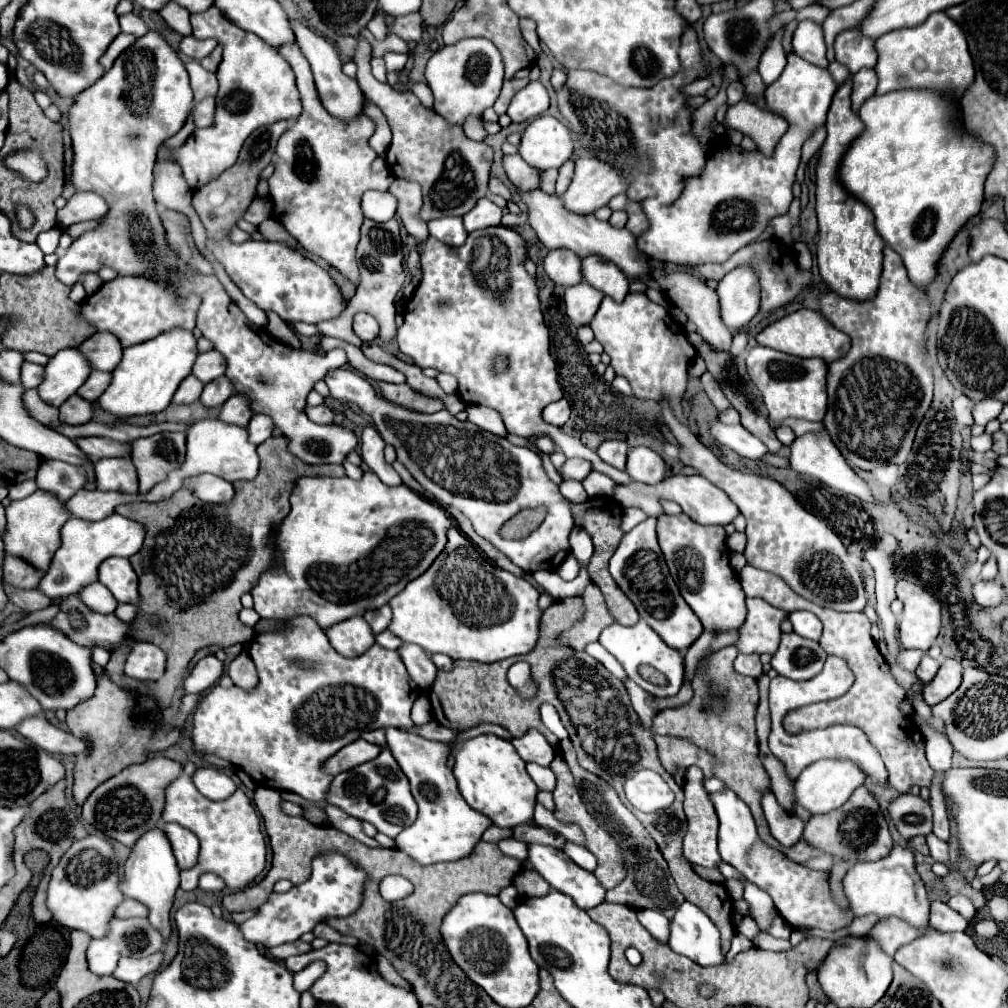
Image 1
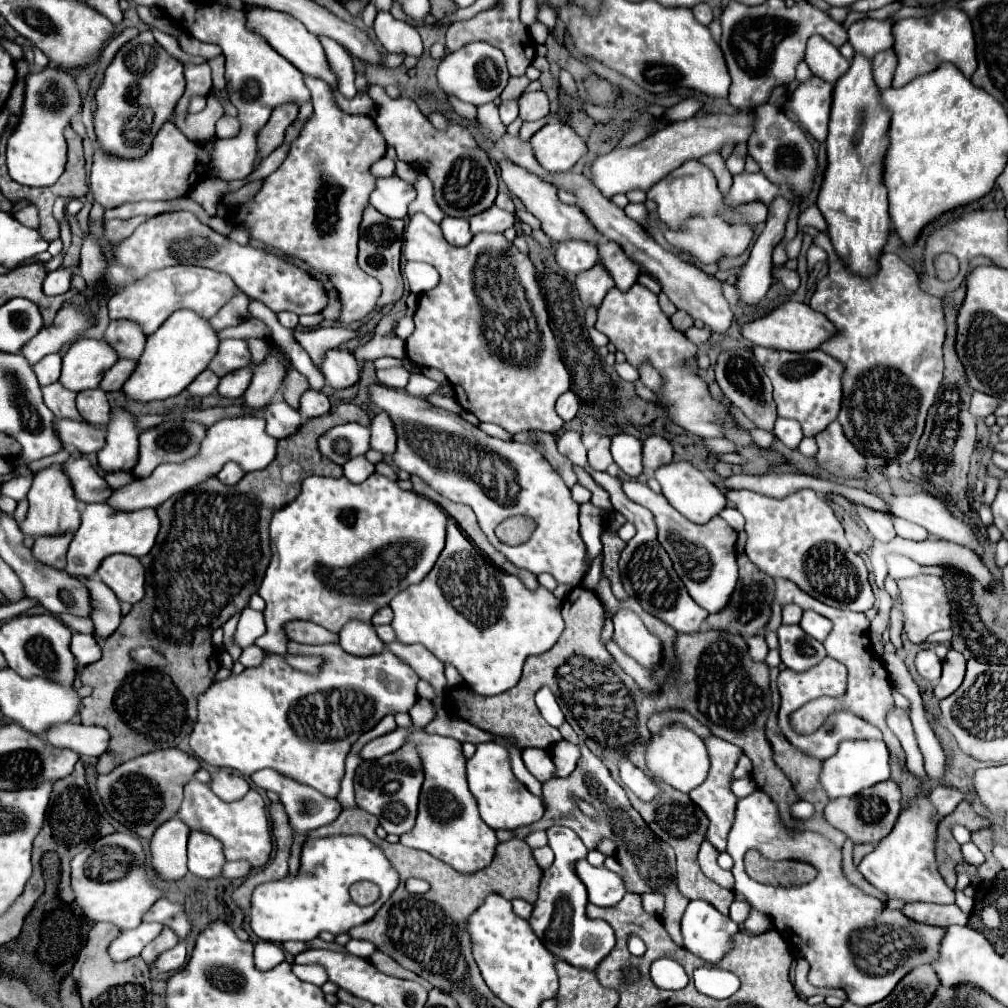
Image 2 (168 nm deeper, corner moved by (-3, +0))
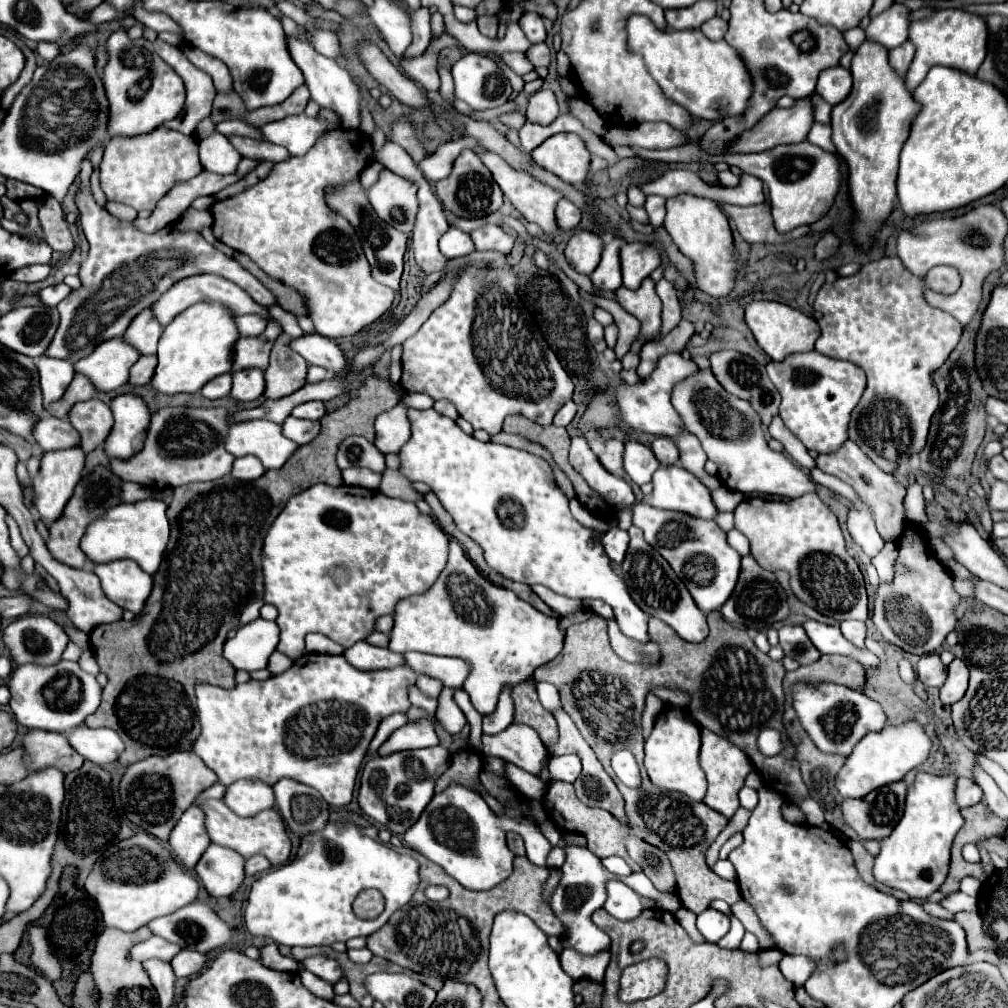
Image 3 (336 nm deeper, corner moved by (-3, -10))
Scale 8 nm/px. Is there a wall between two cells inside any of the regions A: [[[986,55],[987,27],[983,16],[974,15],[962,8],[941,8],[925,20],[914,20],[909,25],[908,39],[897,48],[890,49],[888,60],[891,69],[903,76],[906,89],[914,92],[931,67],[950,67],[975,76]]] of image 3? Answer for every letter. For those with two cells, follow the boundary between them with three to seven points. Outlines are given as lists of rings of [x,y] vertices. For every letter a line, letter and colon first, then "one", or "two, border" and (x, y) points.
A: two, border (906, 40), (913, 46), (914, 52), (904, 76)

